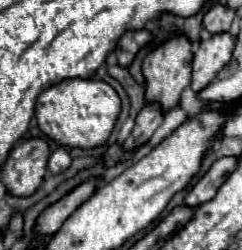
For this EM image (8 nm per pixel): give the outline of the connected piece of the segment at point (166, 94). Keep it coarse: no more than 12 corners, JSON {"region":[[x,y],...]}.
{"region":[[173,35],[143,61],[145,101],[171,111],[191,83],[191,41]]}

